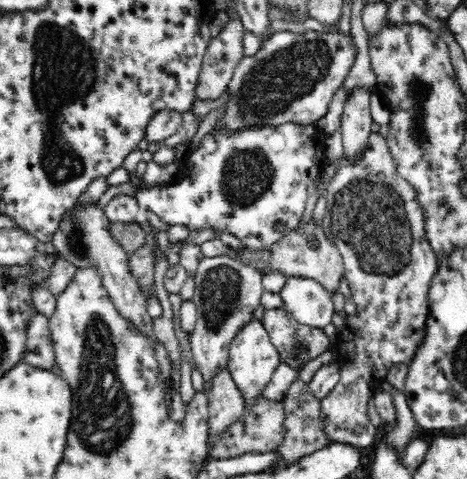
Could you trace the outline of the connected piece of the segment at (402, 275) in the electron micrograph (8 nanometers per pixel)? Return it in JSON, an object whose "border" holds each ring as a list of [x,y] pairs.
{"border":[[[370,133],[368,146],[361,161],[348,163],[344,159],[339,170],[329,181],[324,194],[327,209],[321,220],[326,236],[336,245],[344,265],[344,277],[357,306],[356,316],[347,316],[343,333],[335,342],[336,364],[340,368],[338,385],[322,399],[323,427],[330,440],[355,447],[376,444],[380,430],[368,417],[368,402],[380,382],[398,364],[410,365],[416,352],[426,342],[426,321],[429,316],[429,288],[437,273],[439,262],[425,235],[422,207],[414,189],[398,175],[394,159],[388,149],[387,139],[380,133]]]}

